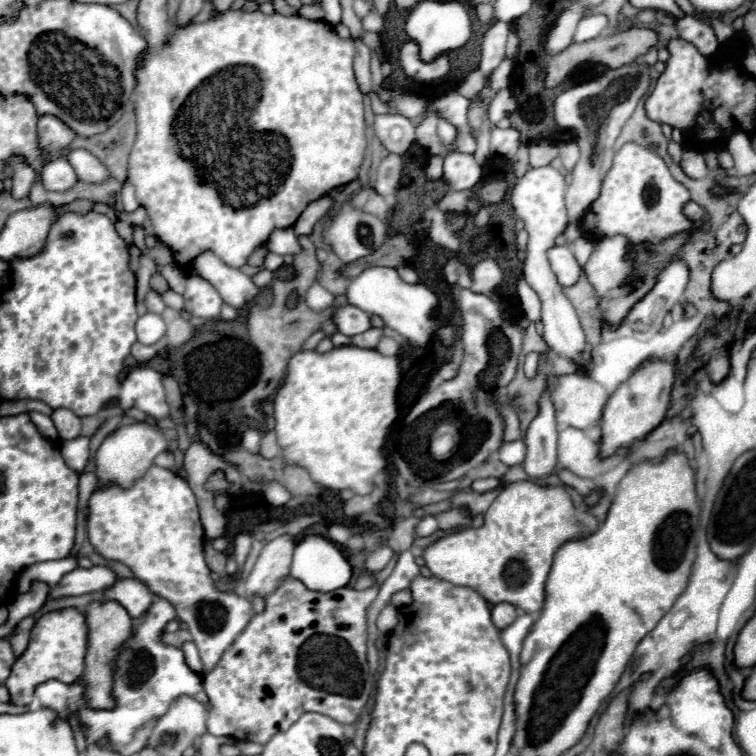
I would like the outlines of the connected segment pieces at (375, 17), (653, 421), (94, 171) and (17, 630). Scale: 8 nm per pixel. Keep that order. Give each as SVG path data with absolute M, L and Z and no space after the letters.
M370 14L362 20L362 24L364 24L364 30L368 30L368 32L380 32L384 20L382 20L380 14Z
M652 358L638 366L626 382L622 382L612 396L608 398L604 412L602 412L602 444L600 444L600 456L614 454L620 446L632 444L634 440L646 436L650 430L654 430L668 408L670 392L674 386L676 368L672 362L662 358Z
M80 148L68 150L64 158L72 164L72 168L76 170L76 174L82 182L96 184L96 182L104 182L110 176L106 166L96 156L92 156L88 150L80 150Z
M26 616L24 620L20 620L20 622L14 626L14 630L12 630L12 634L10 634L10 644L12 644L12 650L14 650L16 656L20 656L20 654L26 650L32 626L34 626L34 618L32 618L32 616Z

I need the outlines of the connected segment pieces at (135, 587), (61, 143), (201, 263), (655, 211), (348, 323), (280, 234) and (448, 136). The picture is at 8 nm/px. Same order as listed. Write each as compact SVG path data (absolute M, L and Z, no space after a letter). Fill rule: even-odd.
M120 578L116 584L112 584L112 588L108 588L108 592L104 592L104 598L120 600L132 618L142 618L150 608L154 594L148 592L148 586L136 578Z
M42 116L38 122L38 136L40 148L46 154L56 154L76 138L76 132L72 132L72 128L68 128L68 124L56 116Z
M200 252L200 256L188 264L186 272L188 276L200 276L208 280L220 292L224 302L234 308L242 308L258 294L258 286L250 280L250 276L224 264L214 252Z
M634 142L624 144L602 182L600 196L592 202L592 208L582 216L582 230L594 238L600 236L628 236L628 240L668 240L676 232L688 232L692 220L684 216L682 208L690 202L690 192L678 184L664 160L650 148ZM652 186L652 192L650 192Z
M338 306L334 308L332 320L338 328L338 332L342 332L344 336L354 336L360 332L366 332L370 328L370 316L366 312L362 312L356 306Z
M284 228L284 230L276 230L272 232L272 236L266 240L266 248L270 252L276 252L276 254L296 254L300 250L300 244L298 244L298 236L292 228Z
M440 120L438 122L438 136L442 138L444 144L450 144L454 140L454 136L456 136L456 126L448 124L446 120Z

